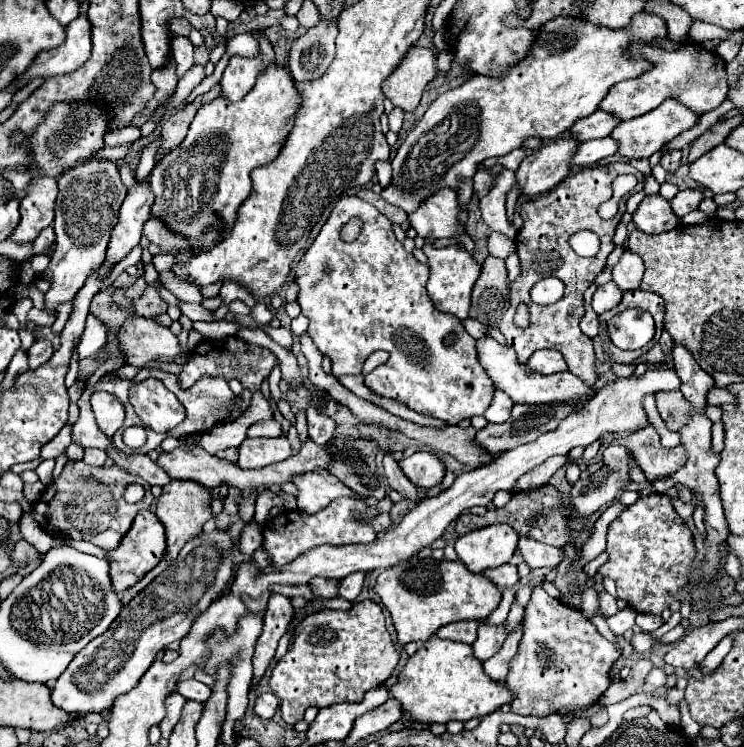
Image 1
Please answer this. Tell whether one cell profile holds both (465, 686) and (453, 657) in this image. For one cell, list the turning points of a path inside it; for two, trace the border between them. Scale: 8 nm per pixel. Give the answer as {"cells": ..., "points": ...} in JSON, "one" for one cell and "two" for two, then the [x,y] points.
{"cells":"one","points":[[460,672]]}

